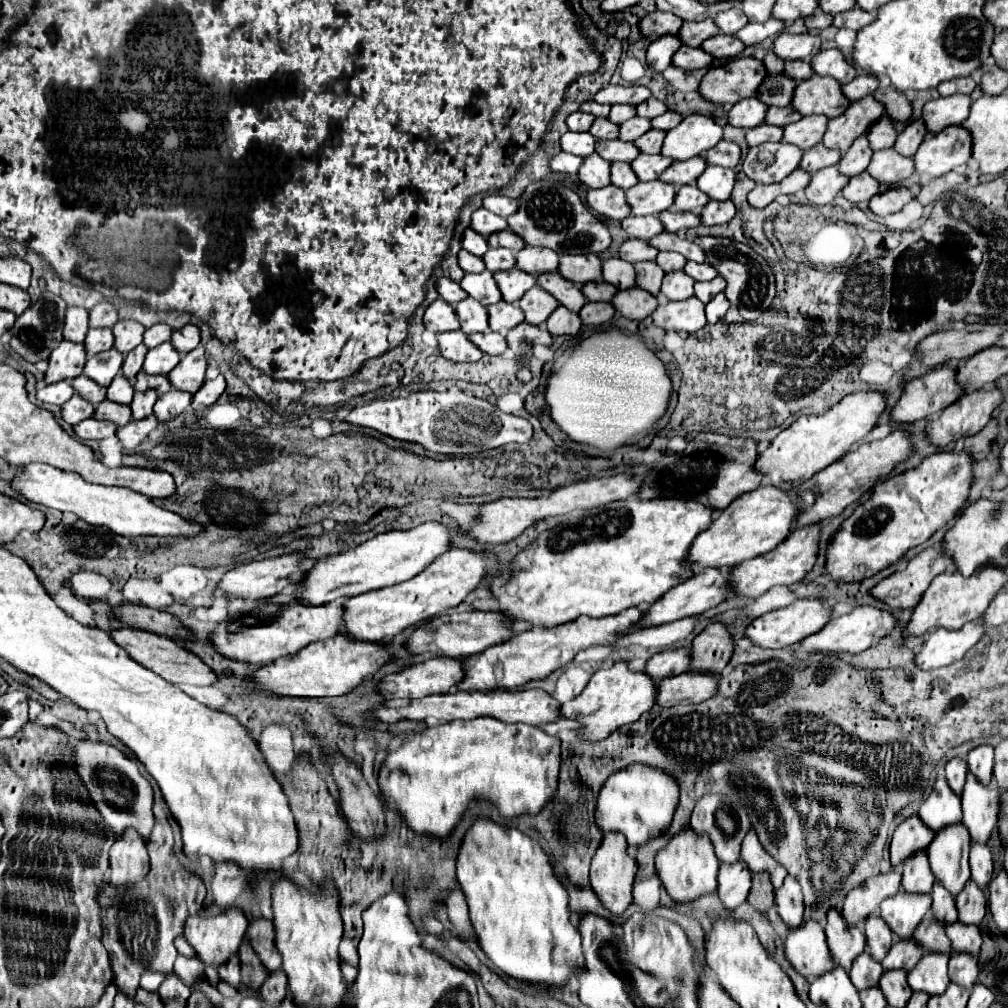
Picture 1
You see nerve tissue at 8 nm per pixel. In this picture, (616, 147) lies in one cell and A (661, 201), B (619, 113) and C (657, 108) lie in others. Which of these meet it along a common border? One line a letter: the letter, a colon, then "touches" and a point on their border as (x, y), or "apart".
A: apart
B: apart
C: apart

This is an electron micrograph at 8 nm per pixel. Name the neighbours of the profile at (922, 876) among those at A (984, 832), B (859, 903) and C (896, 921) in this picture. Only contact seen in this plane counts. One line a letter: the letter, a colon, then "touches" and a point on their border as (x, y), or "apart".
A: apart
B: touches (900, 881)
C: touches (914, 893)

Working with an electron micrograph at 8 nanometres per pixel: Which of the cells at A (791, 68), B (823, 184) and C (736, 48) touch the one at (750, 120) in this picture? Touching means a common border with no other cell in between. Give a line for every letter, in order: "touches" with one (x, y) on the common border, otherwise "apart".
A: apart
B: apart
C: apart

